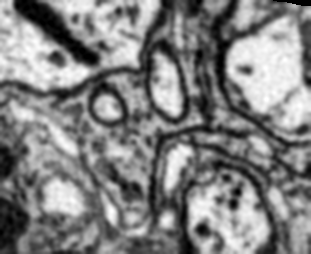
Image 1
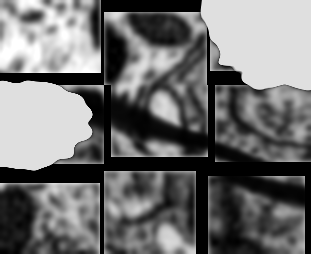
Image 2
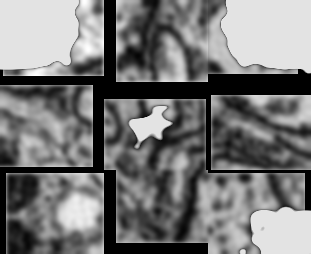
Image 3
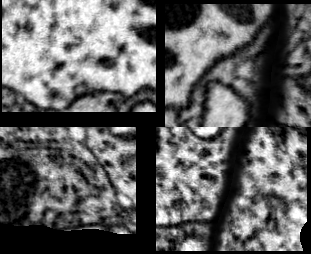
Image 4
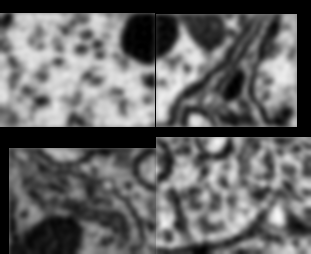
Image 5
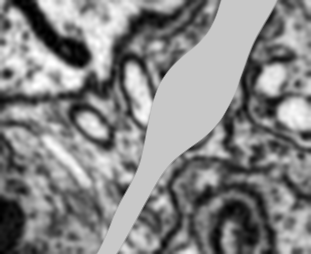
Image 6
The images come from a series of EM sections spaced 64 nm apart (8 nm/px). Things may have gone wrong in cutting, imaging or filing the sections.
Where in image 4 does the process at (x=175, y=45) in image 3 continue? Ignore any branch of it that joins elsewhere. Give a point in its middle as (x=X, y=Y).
(x=225, y=115)

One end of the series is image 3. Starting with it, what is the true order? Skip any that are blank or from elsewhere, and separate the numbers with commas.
3, 1, 6, 2, 4, 5

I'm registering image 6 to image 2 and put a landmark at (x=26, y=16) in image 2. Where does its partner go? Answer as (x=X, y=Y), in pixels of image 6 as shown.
(x=19, y=3)

